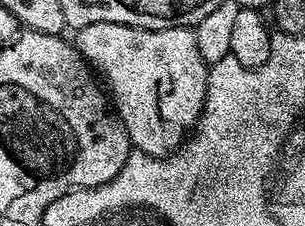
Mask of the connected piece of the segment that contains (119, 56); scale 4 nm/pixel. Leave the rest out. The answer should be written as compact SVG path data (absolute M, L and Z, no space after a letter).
M94 23L78 28L76 35L79 36L74 36L73 42L105 84L106 94L131 138L132 148L156 157L166 157L178 151L192 134L207 99L209 64L197 53L194 30L190 27L145 29L120 23Z

